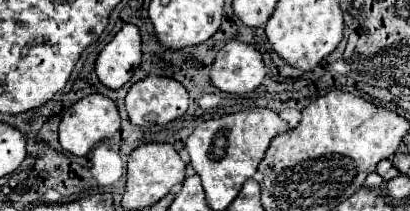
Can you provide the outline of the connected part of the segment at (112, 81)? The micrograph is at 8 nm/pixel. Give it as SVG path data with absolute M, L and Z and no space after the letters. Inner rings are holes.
M123 25L95 61L99 81L109 89L121 89L141 65L141 35L135 25Z

